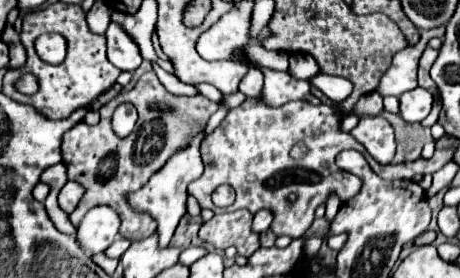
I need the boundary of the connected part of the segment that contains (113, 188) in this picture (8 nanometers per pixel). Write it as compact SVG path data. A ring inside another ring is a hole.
M150 70L142 74L132 90L126 90L112 98L106 106L100 108L100 122L96 126L88 126L80 122L78 126L70 128L64 138L62 138L62 160L66 164L68 180L80 182L86 188L86 196L82 196L82 202L78 202L74 216L70 216L70 222L74 226L80 224L84 214L94 208L94 206L110 206L112 210L118 212L122 226L120 234L128 238L130 242L148 238L156 230L156 222L148 214L136 214L124 200L126 192L140 190L152 174L156 174L164 162L168 162L170 156L178 154L198 130L202 130L208 122L208 118L218 110L218 104L196 94L196 96L176 96L170 94L162 82L158 80L156 72ZM124 102L134 102L134 106L140 106L140 114L146 114L146 120L140 128L136 128L130 136L120 138L112 130L112 112L116 106ZM152 106L166 106L170 108L168 112L154 110Z

